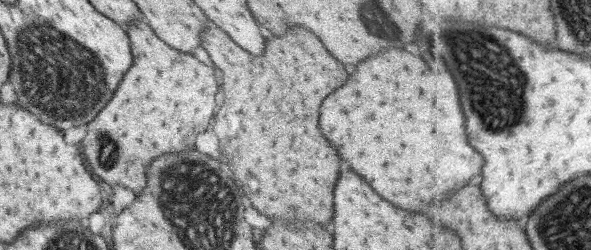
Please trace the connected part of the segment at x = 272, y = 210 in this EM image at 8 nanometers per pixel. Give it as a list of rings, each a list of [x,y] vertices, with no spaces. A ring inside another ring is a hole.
[[[209,26],[203,30],[203,36],[201,36],[201,42],[205,46],[205,50],[209,52],[211,60],[215,62],[217,70],[223,74],[221,78],[221,90],[223,90],[223,104],[219,108],[219,116],[217,116],[217,122],[213,126],[219,142],[221,142],[221,154],[223,158],[221,160],[231,160],[235,158],[235,162],[245,162],[247,170],[249,170],[249,178],[247,178],[247,186],[249,186],[249,198],[251,198],[251,204],[253,208],[257,208],[261,214],[265,216],[275,216],[275,220],[283,218],[283,220],[295,220],[293,216],[293,200],[295,200],[295,210],[297,214],[301,212],[299,220],[311,220],[311,222],[317,222],[317,224],[329,224],[331,218],[333,218],[333,190],[335,190],[335,182],[337,182],[337,176],[339,176],[339,170],[341,170],[341,164],[339,164],[339,156],[337,152],[331,148],[331,144],[323,138],[321,130],[319,130],[319,108],[321,108],[321,102],[325,100],[325,96],[329,96],[333,90],[341,88],[345,82],[347,82],[347,72],[345,72],[345,66],[339,64],[329,52],[327,48],[319,42],[317,36],[313,36],[311,32],[303,30],[303,28],[291,28],[289,34],[281,36],[281,38],[273,38],[267,42],[267,48],[261,56],[251,56],[247,54],[245,50],[241,50],[225,32],[221,32],[217,26]],[[225,48],[225,64],[219,64],[219,52]]]

